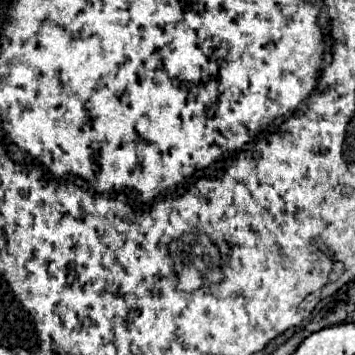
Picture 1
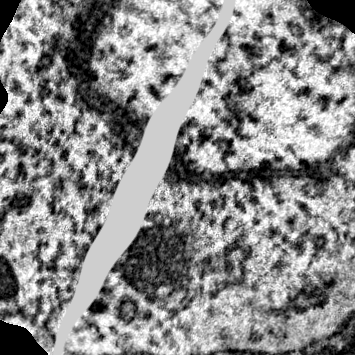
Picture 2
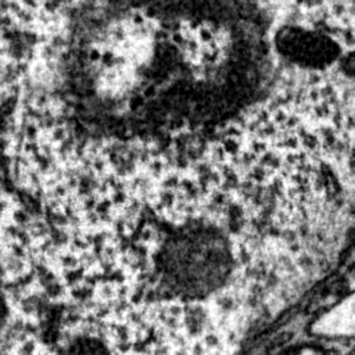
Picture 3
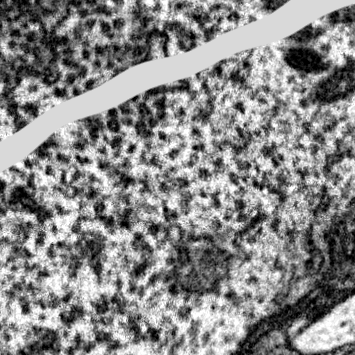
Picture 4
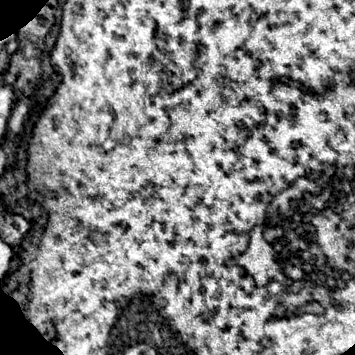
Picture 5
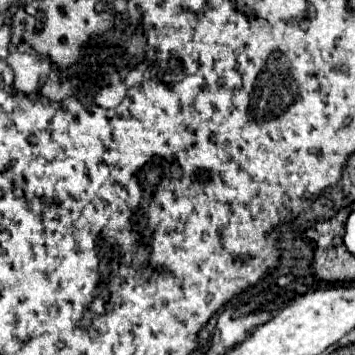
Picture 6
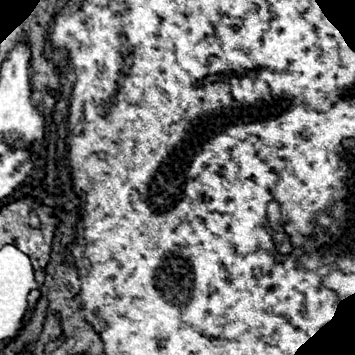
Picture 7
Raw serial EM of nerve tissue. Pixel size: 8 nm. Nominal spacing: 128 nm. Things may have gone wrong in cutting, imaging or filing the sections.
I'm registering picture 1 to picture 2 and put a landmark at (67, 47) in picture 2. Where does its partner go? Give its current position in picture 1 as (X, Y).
(21, 127)

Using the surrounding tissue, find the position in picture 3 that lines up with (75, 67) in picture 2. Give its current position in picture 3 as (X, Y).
(40, 139)

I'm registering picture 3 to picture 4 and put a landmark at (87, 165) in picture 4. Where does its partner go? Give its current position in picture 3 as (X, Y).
(81, 154)

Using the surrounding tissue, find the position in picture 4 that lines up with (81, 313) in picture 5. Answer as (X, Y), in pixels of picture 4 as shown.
(339, 131)

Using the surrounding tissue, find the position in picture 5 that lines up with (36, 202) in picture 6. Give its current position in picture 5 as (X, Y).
(280, 77)

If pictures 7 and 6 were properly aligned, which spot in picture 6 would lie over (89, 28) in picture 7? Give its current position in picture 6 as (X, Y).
(132, 345)

